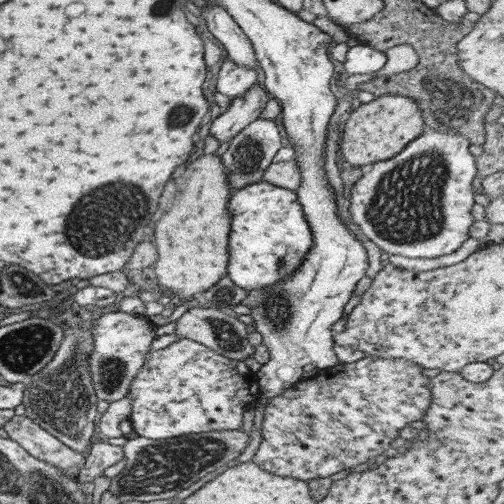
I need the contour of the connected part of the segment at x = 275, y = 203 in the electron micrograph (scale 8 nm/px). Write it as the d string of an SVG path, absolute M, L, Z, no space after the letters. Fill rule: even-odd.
M257 181L231 192L227 203L231 215L228 232L227 276L245 292L263 290L291 276L313 245L313 238L296 193Z

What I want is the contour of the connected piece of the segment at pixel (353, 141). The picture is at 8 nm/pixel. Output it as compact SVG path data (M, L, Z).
M381 91L371 101L361 103L357 109L351 110L347 121L345 121L343 132L340 132L337 151L339 158L341 161L349 162L351 166L362 169L374 162L389 160L392 156L401 152L406 144L415 140L415 137L423 132L424 125L418 104L415 104L414 100L401 94L390 94Z

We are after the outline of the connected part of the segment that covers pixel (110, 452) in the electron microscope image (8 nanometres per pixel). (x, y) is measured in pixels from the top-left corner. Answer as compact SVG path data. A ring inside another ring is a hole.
M107 440L91 443L84 458L83 468L79 470L76 480L79 483L92 482L105 468L113 466L122 456L124 456L122 446L109 444Z

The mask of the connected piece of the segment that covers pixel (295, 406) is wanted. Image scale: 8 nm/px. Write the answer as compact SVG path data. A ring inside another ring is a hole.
M367 354L362 359L355 362L339 363L335 367L319 370L316 375L309 379L298 381L289 389L283 390L280 395L274 396L272 399L268 400L268 403L264 407L262 425L260 428L261 441L250 460L259 466L259 468L266 470L271 474L306 481L319 477L337 476L337 474L341 473L344 469L351 469L354 466L357 466L357 464L366 462L369 458L374 458L375 456L384 453L385 450L390 447L389 442L399 436L400 428L407 428L407 425L410 422L420 420L429 406L431 395L429 382L431 382L431 379L423 376L421 372L423 369L424 368L407 360L371 356Z

